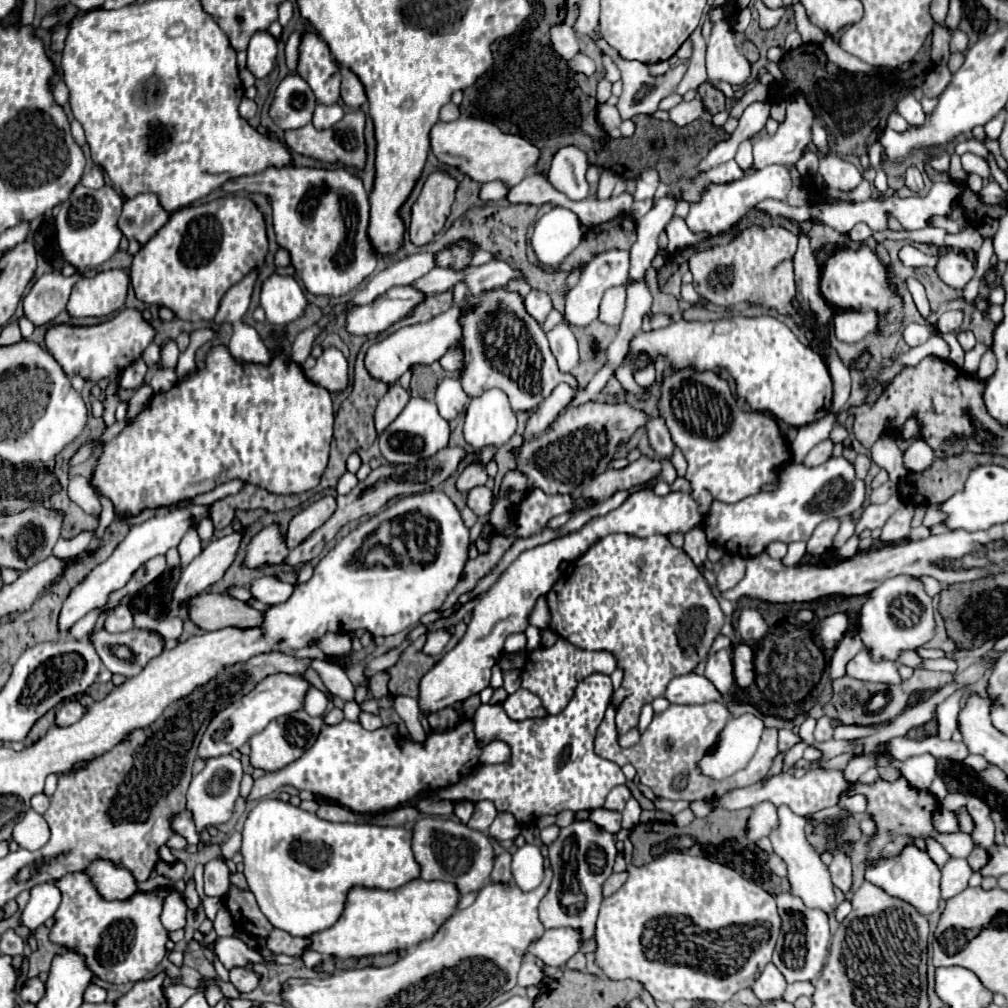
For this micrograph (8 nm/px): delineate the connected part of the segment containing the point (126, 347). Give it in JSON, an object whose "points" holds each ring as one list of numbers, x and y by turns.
{"points":[[124,309,114,319,92,325,92,327,70,327,70,325,54,325,46,333,46,345,52,357,62,365,66,375,80,375,82,379,100,381,116,375,126,369,132,361,136,361,142,351,152,343,154,329,144,321,140,311]]}

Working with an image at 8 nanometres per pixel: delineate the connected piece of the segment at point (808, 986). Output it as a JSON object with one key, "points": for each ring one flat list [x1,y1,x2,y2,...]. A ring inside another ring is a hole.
{"points":[[796,982,788,984,783,999,787,1002,794,1003,798,997,802,995,812,996,813,993,814,986,810,982]]}

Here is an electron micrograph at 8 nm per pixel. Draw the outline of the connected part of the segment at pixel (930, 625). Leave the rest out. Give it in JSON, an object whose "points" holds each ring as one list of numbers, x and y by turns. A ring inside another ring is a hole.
{"points":[[892,577,890,581,884,581,878,589,874,589,866,603,862,605,862,611,860,611,860,639,864,643,866,649,870,649,870,655,872,657,878,657,880,659,890,659,890,661,896,661,898,659,898,653,902,649,916,649,920,645,926,645,930,639,934,637,934,617,932,617,932,599,926,595,924,591,924,585,920,581,914,581,912,577],[902,595,914,595,914,599,922,605,922,615,918,619,916,625,912,627,902,627,898,625,892,615,890,615,890,605,896,597,902,597]]}

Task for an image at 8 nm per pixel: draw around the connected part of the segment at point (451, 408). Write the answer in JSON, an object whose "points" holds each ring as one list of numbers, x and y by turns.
{"points":[[444,379,438,389,436,389,436,405,440,409,440,415,446,419,446,421,452,421,458,413,464,411,464,405,470,397,464,393,462,385,458,379]]}

